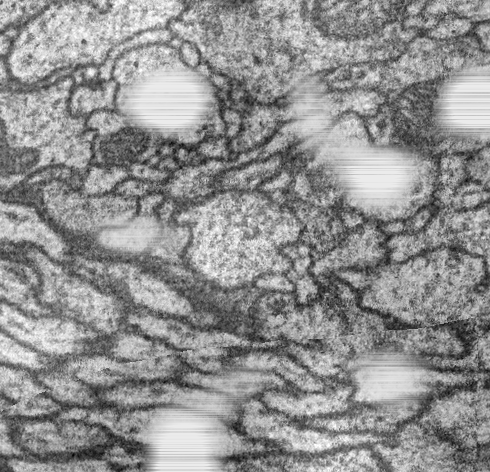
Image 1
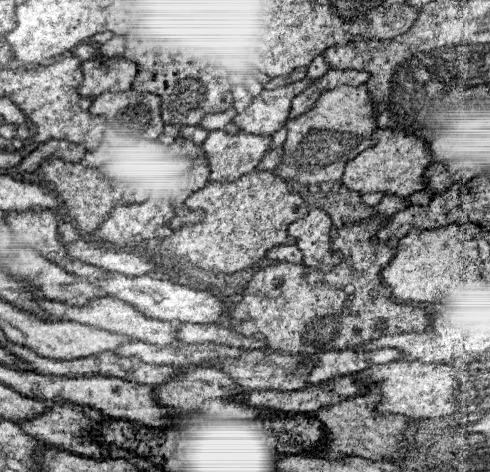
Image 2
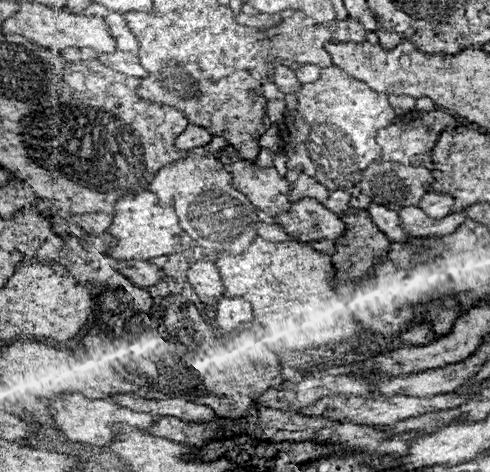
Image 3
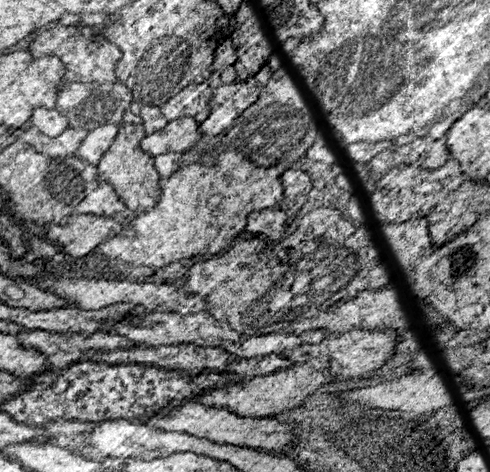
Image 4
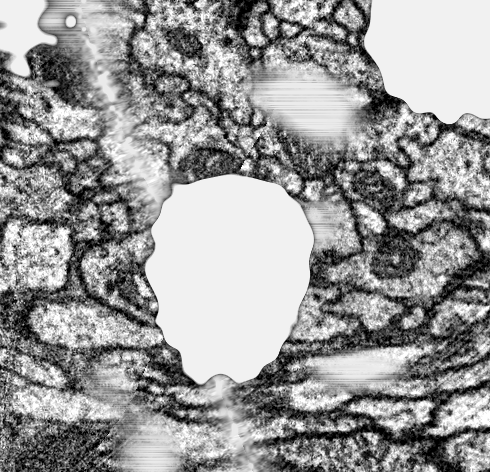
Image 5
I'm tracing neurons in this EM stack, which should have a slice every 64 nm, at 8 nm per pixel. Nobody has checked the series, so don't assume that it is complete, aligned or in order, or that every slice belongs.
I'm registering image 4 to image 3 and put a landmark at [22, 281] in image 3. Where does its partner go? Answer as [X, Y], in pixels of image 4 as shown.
[415, 234]

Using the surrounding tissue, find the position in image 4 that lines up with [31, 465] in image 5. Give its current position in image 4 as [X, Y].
[425, 455]

